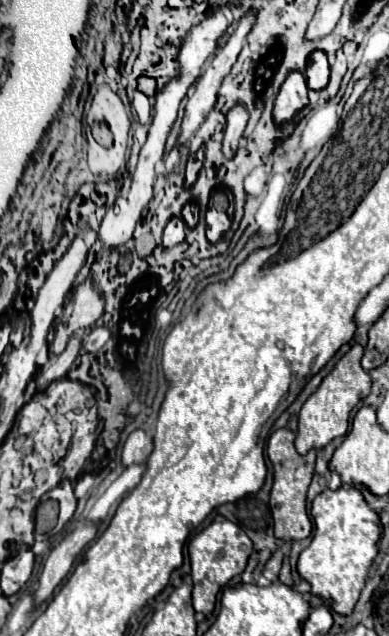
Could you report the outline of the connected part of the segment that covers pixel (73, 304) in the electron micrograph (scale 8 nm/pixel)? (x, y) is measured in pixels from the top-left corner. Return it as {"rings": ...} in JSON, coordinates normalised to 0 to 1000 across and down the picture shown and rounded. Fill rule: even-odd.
{"rings":[[[224,436],[213,448],[203,448],[188,459],[167,481],[165,497],[141,513],[139,535],[129,541],[129,552],[149,558],[172,542],[183,524],[203,524],[234,514],[270,486],[265,461],[239,448],[239,439]]]}

